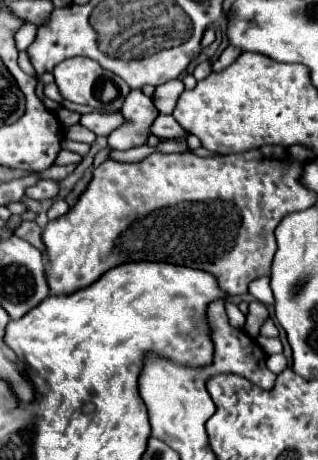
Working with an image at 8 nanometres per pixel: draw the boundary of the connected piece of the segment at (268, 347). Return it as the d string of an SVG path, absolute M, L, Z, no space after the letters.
M259 336L259 338L257 338L257 344L259 344L259 346L265 350L265 354L269 354L269 356L283 352L279 338L265 338L265 336Z

